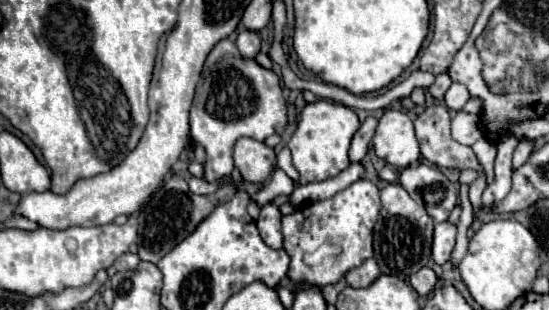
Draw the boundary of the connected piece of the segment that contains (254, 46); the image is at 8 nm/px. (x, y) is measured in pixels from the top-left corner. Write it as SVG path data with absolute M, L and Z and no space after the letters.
M242 30L236 38L236 46L242 52L242 56L246 58L254 58L260 50L260 36L252 30Z

